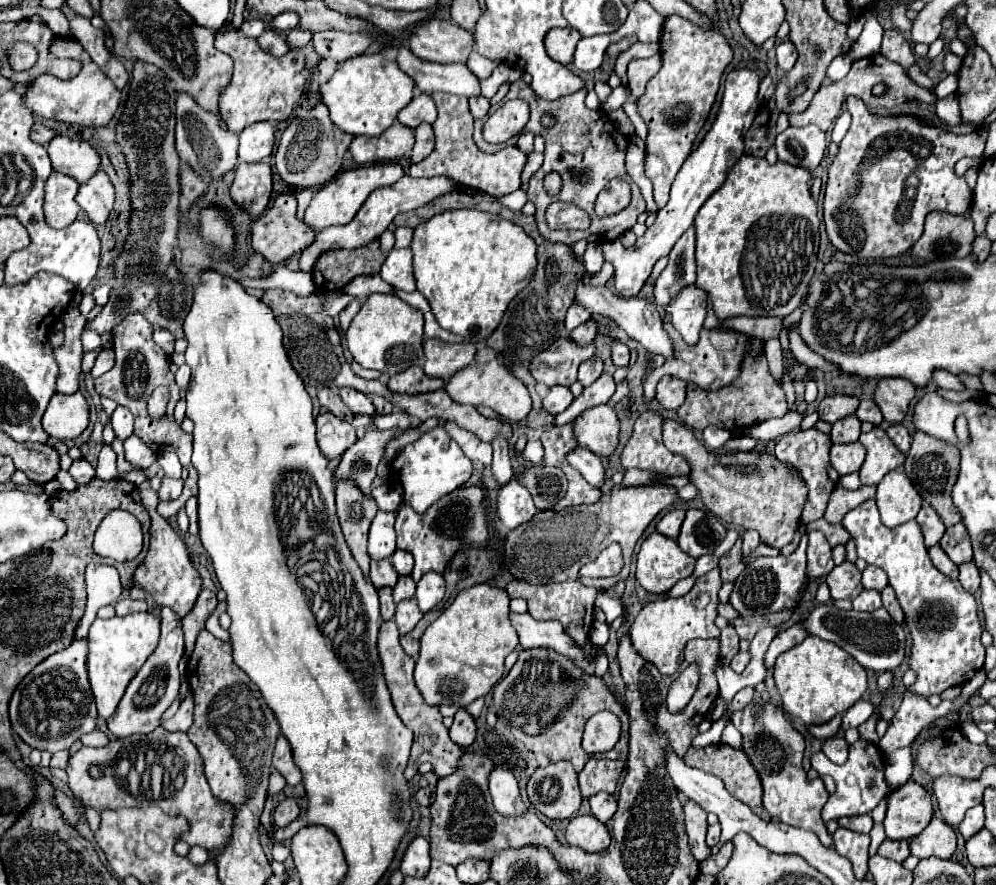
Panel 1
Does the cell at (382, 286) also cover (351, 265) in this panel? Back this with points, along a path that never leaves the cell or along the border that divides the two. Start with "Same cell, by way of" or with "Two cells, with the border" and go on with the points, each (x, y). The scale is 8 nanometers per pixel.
Two cells, with the border (341, 293), (343, 287), (345, 287), (345, 285), (348, 285), (353, 279), (356, 279), (358, 276), (372, 276), (379, 274)

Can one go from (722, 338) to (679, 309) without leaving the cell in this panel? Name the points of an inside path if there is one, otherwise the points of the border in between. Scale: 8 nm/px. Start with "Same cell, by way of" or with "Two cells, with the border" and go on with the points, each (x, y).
Two cells, with the border (667, 318), (670, 324), (673, 324), (673, 327), (680, 333), (683, 341), (690, 346), (698, 343), (700, 332), (704, 328)

